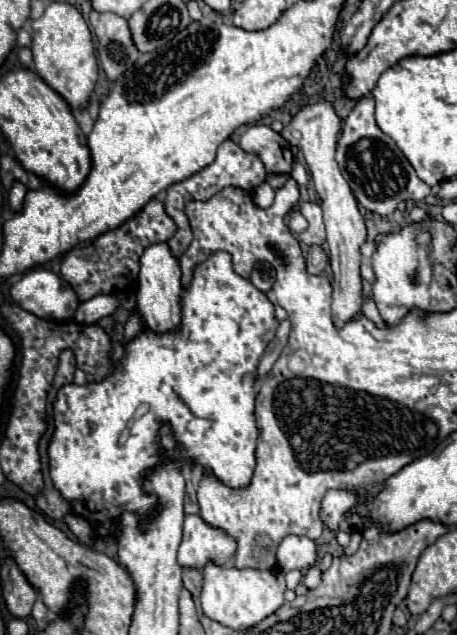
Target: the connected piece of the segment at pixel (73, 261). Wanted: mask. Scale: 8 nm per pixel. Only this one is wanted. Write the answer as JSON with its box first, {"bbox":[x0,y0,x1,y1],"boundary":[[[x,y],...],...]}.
{"bbox":[60,198,176,300],"boundary":[[[162,198],[150,200],[134,218],[120,228],[102,234],[84,248],[70,250],[60,264],[60,278],[64,278],[80,300],[90,300],[98,294],[132,294],[136,290],[136,276],[140,270],[142,252],[158,242],[166,242],[176,232],[174,220],[166,214]]]}

